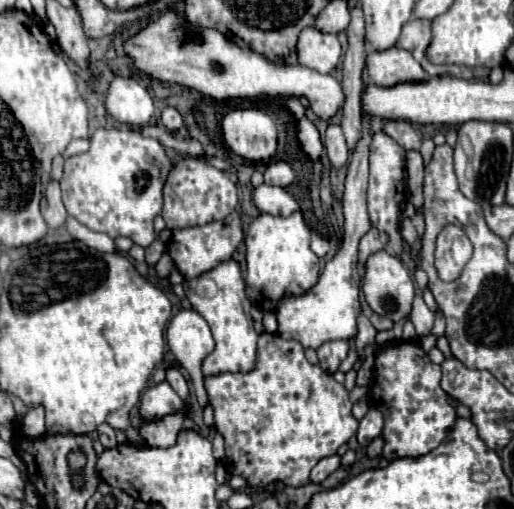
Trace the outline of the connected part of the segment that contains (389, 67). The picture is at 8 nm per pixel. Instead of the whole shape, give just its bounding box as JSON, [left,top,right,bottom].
[368,47,426,87]

